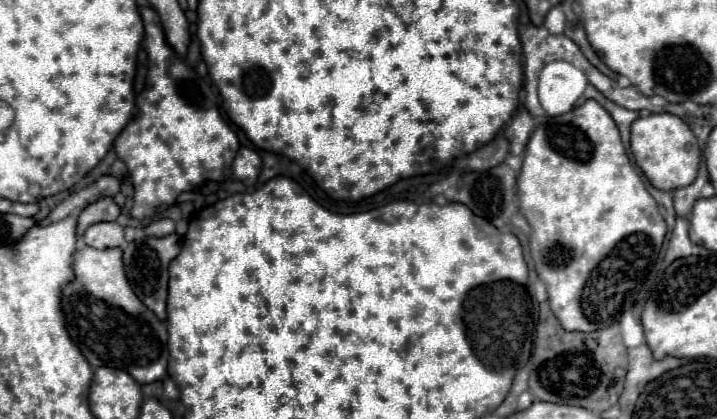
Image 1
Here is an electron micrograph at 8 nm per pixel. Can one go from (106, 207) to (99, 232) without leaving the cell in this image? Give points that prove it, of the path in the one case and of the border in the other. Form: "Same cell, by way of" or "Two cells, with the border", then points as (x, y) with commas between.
Two cells, with the border (80, 240), (83, 237), (84, 231), (90, 225), (94, 225), (94, 223), (120, 221)

